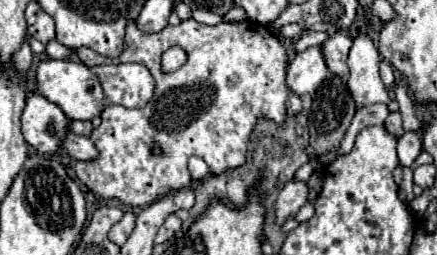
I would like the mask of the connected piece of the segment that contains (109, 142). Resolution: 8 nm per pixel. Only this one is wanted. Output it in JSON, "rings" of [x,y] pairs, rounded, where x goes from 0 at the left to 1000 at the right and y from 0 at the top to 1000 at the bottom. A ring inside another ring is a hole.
{"rings":[[[444,75],[416,82],[412,98],[394,106],[380,98],[362,129],[334,129],[325,122],[307,82],[288,98],[288,153],[284,153],[284,200],[275,224],[252,231],[233,224],[220,200],[201,184],[174,192],[174,216],[183,239],[201,263],[211,255],[247,255],[247,247],[325,247],[343,271],[343,286],[357,310],[357,357],[352,380],[325,420],[325,427],[288,427],[288,420],[243,420],[233,435],[233,482],[220,498],[206,529],[215,569],[229,592],[224,631],[178,631],[174,639],[174,686],[178,702],[220,765],[238,780],[275,780],[288,804],[302,812],[334,812],[343,788],[357,788],[371,757],[389,757],[398,741],[416,741],[435,725],[426,624],[435,608],[467,616],[467,631],[481,655],[481,678],[503,686],[522,663],[549,655],[563,616],[563,561],[572,537],[572,514],[586,482],[586,459],[604,451],[613,467],[627,467],[632,482],[650,475],[654,451],[654,396],[659,396],[659,341],[654,341],[654,192],[645,169],[613,122],[613,106],[600,106],[577,82],[554,90],[503,90],[490,106],[458,98]],[[389,184],[416,184],[430,208],[430,239],[403,271],[398,286],[371,286],[366,278],[366,224]],[[362,553],[380,608],[352,616],[343,576]]]}

